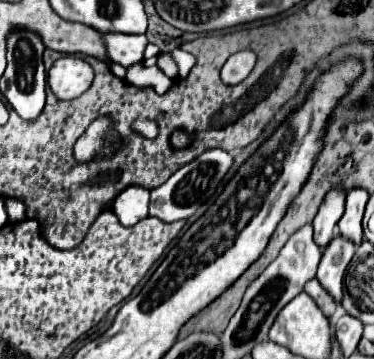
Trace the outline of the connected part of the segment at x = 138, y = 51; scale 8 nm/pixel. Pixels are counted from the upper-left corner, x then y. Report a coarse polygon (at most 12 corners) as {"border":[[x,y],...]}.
{"border":[[103,34],[115,64],[143,62],[147,36]]}

